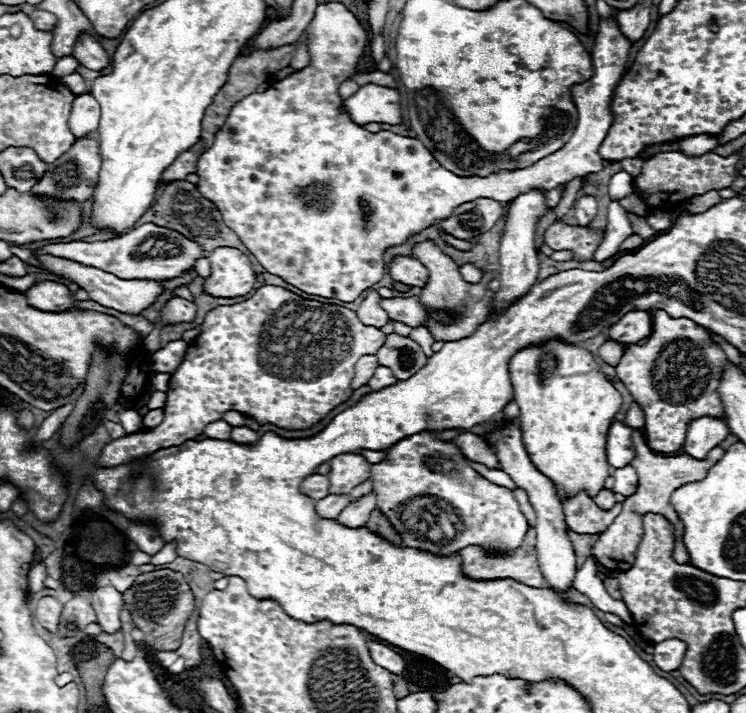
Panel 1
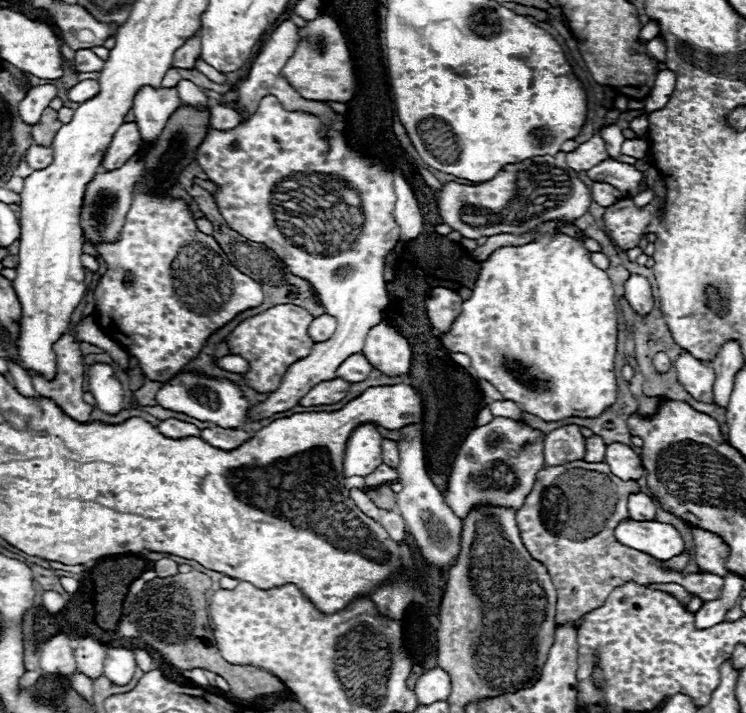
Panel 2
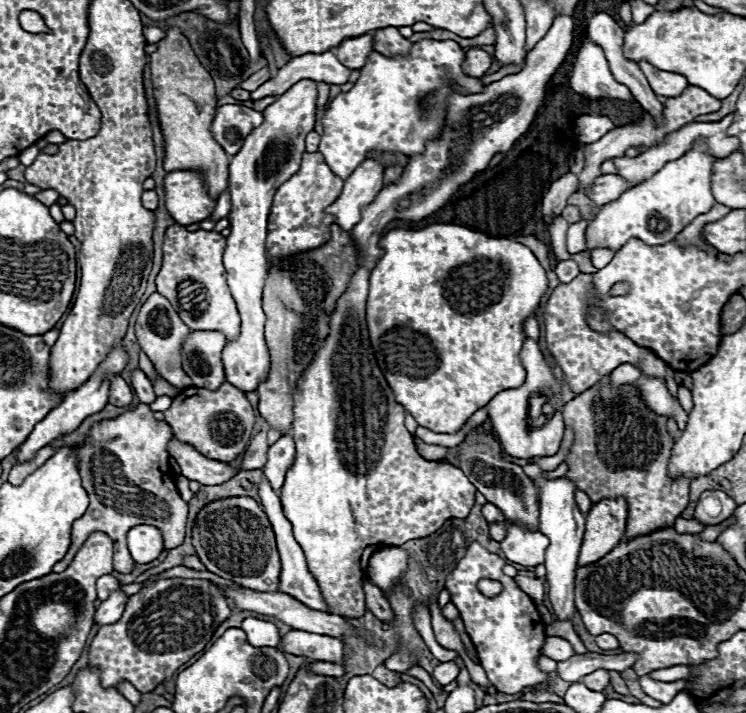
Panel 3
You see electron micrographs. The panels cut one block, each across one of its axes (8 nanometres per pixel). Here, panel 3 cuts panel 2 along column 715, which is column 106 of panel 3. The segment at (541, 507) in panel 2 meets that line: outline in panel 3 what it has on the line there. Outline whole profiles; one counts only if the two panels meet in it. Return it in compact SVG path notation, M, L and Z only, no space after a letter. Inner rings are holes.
M112 574L100 576L100 578L98 578L98 582L96 582L96 588L98 588L98 598L100 598L100 600L108 598L108 594L110 594L112 590L116 590L116 586L120 586L120 582L118 582Z

